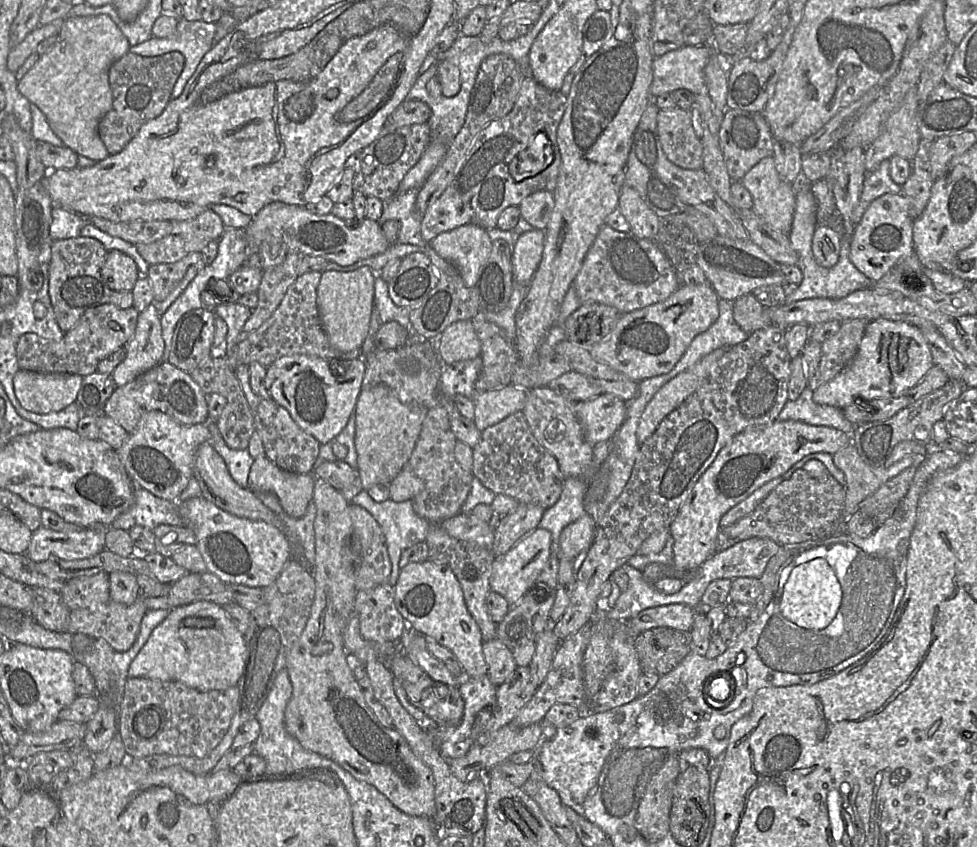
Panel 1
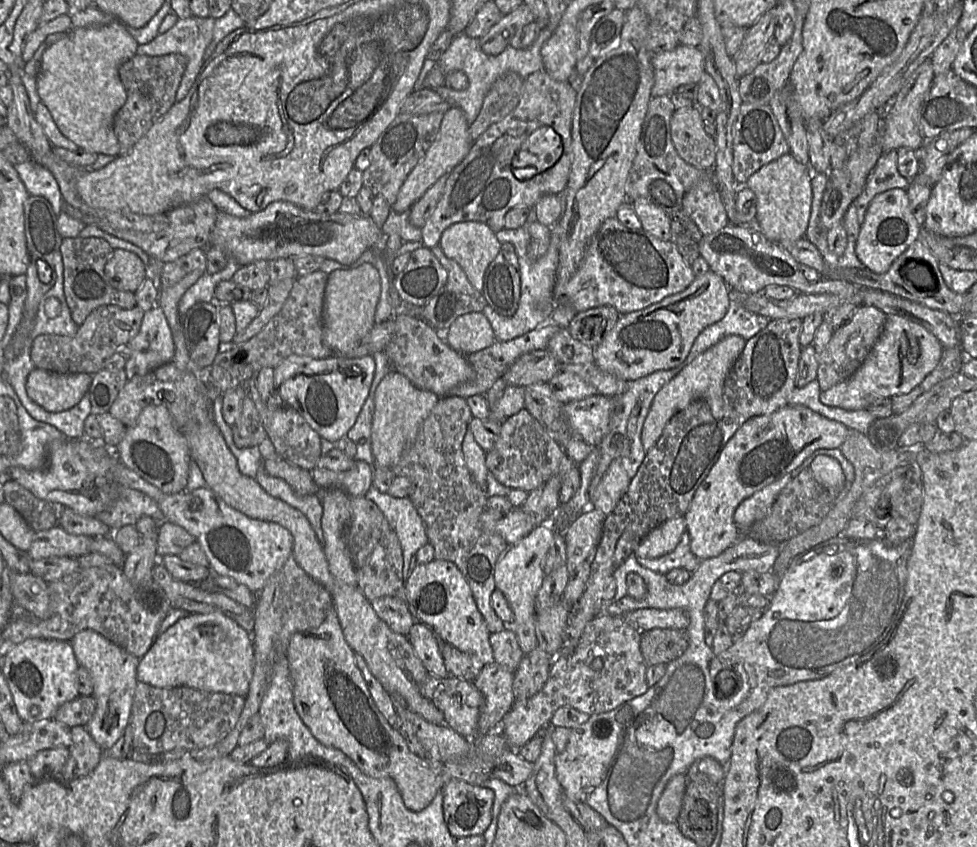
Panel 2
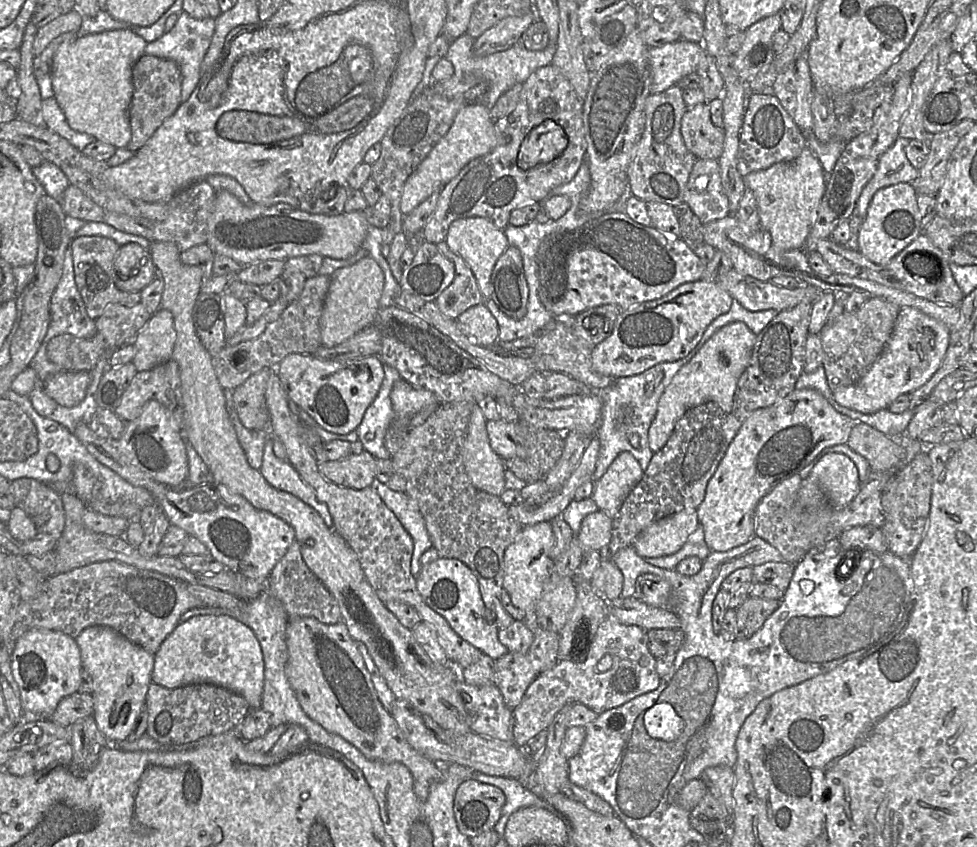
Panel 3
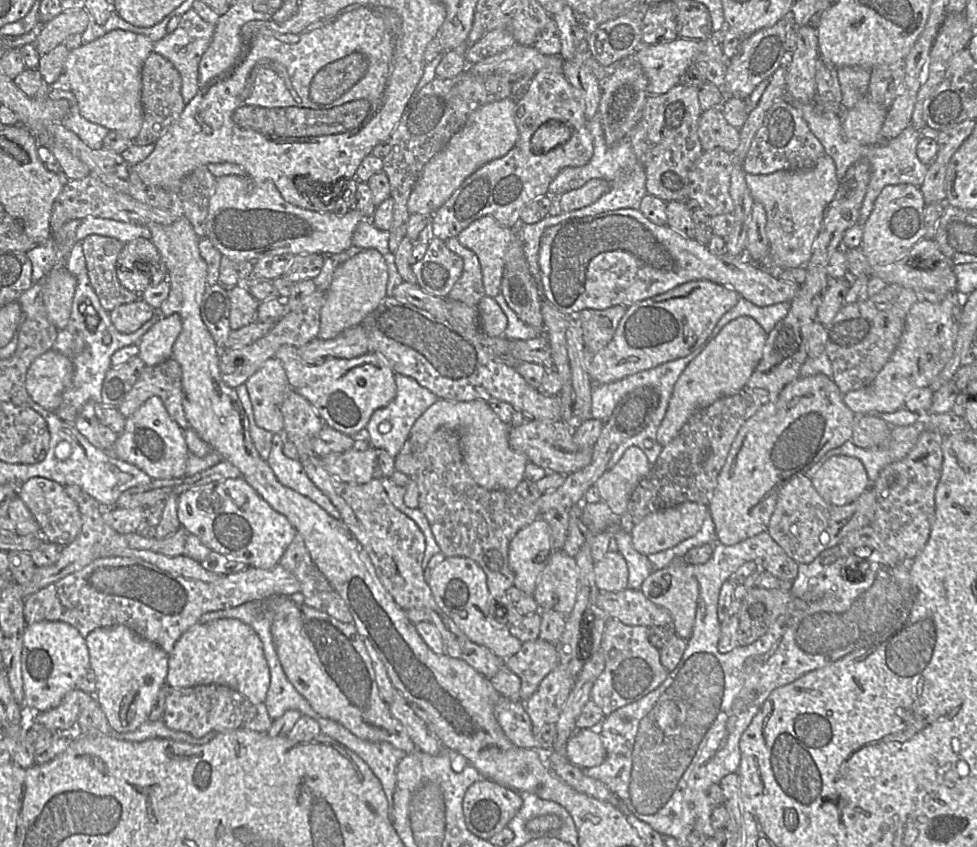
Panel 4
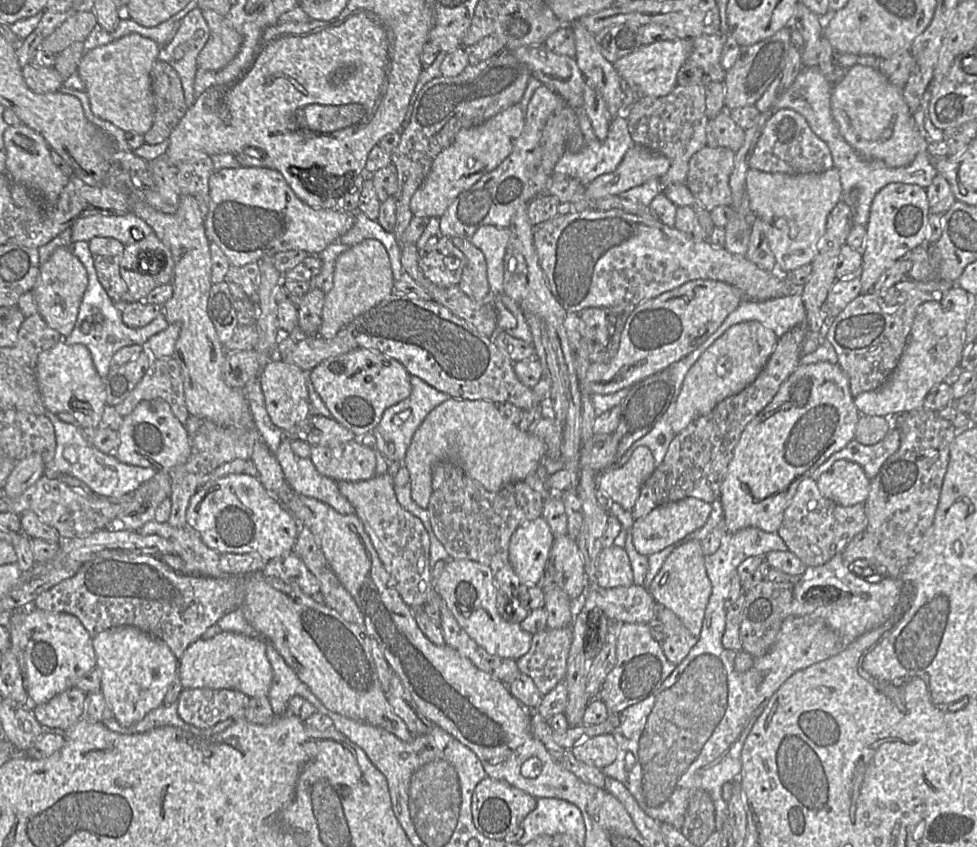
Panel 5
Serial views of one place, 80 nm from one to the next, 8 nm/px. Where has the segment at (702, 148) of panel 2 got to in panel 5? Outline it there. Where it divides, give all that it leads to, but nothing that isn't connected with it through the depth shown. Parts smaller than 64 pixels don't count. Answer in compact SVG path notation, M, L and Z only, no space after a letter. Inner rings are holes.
M724 109L716 117L709 119L706 126L706 145L725 147L736 152L744 142L745 130L733 121L728 111Z

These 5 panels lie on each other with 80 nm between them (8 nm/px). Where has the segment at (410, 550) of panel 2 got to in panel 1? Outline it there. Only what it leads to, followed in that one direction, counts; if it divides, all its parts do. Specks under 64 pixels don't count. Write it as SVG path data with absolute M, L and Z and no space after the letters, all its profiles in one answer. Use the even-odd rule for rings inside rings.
M362 490L350 500L350 504L366 509L379 524L385 537L388 555L392 563L392 572L385 584L393 587L400 569L405 566L400 561L402 552L417 543L424 542L431 524L416 513L413 500L394 502L391 499L387 499L383 502L376 502L368 495L367 490Z

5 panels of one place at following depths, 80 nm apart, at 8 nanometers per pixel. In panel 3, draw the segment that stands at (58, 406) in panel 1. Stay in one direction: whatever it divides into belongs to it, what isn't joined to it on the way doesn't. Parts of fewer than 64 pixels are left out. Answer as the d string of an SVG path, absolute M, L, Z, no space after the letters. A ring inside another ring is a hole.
M90 371L58 372L46 376L41 386L59 405L73 407L83 400L90 382Z

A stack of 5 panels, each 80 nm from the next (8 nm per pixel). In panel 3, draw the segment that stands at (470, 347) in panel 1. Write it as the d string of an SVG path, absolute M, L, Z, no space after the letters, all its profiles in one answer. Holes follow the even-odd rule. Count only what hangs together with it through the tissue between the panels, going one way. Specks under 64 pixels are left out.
M485 303L469 308L456 318L459 330L473 342L492 347L498 341L498 323Z

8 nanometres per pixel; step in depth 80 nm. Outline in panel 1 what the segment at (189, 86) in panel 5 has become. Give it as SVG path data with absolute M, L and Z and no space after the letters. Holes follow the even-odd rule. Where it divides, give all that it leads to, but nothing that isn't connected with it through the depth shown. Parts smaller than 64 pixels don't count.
M180 18L175 31L170 36L151 37L140 44L131 46L129 52L141 56L158 56L172 51L183 54L185 65L171 93L174 99L181 95L201 59L211 49L215 34L216 23Z

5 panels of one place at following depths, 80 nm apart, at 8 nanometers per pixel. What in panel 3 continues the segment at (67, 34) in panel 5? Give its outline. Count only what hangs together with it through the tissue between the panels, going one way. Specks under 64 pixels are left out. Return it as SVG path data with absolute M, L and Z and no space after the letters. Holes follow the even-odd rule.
M70 10L38 29L33 40L33 56L39 56L57 36L68 32L78 32L83 19L84 15L82 13L77 10Z

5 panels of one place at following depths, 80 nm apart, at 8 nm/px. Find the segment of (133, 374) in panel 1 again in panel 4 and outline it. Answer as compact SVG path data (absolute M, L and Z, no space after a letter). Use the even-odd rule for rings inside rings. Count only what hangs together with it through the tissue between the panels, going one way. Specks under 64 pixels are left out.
M178 314L159 319L141 338L137 344L138 356L146 367L155 366L172 355L173 345L182 329L181 318Z

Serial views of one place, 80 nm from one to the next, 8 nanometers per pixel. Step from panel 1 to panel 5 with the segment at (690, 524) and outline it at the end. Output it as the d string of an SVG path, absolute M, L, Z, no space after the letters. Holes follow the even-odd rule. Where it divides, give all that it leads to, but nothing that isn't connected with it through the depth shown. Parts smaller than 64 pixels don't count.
M837 363L799 364L773 400L748 423L734 449L719 496L726 533L735 533L746 527L777 532L799 484L811 478L834 453L854 440L860 416L850 391L849 379Z

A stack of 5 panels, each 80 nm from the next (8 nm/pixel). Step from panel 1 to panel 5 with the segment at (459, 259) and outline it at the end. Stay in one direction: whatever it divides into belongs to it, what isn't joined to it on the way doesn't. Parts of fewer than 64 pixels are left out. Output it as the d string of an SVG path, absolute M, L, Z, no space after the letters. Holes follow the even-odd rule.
M485 224L469 240L485 256L490 293L500 296L503 294L503 264L509 241L509 228Z

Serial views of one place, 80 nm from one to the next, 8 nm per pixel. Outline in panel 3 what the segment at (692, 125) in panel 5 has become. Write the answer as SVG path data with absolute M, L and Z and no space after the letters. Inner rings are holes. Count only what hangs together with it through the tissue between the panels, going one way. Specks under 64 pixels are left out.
M677 85L647 97L645 127L628 169L628 186L633 197L672 207L683 202L690 173L698 160L687 149L681 135L681 119L687 109L683 100L683 90Z

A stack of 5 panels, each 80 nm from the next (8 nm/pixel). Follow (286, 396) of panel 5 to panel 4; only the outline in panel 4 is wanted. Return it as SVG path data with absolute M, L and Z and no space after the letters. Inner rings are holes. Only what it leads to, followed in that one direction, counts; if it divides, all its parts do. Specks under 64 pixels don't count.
M276 358L266 360L246 381L256 424L277 433L284 428L281 405L292 389L282 362Z

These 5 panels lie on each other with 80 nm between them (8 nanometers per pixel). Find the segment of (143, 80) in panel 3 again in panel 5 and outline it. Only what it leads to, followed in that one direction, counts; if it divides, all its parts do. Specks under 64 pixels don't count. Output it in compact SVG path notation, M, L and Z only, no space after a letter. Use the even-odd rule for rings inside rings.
M157 59L150 76L154 113L153 124L144 134L144 143L154 145L168 139L188 106L179 74L171 65Z

